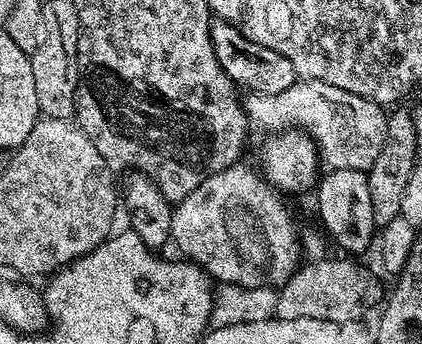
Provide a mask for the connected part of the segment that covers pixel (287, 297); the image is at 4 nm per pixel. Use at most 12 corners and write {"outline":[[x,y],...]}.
{"outline":[[340,258],[279,287],[275,317],[359,322],[386,290]]}

